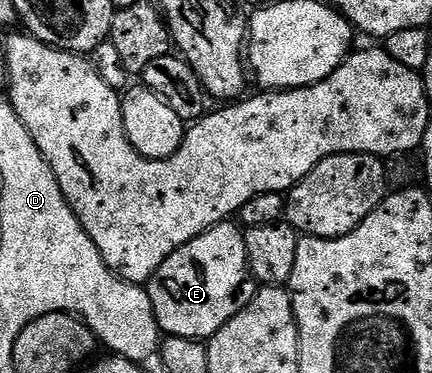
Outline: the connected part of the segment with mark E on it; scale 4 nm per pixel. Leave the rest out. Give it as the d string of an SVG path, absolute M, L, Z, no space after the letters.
M227 220L190 239L158 267L146 288L161 334L195 341L212 337L250 303L258 288L248 267L244 229Z

